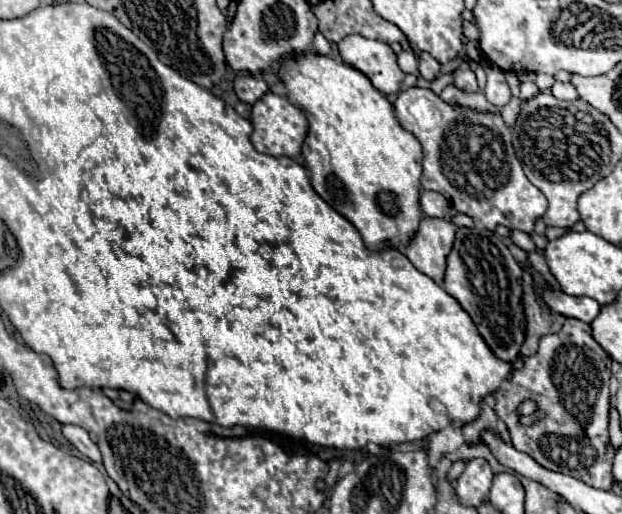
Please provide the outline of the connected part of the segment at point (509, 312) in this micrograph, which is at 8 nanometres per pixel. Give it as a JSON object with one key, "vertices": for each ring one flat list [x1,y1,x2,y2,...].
{"vertices":[[460,227,456,231,456,239,452,251,446,257,446,271,444,271,444,285,452,297,460,301,460,305,470,313,472,321,476,323,480,335,486,339,490,349,504,361,514,361,520,353,524,343,524,309,522,309,522,267,512,257,508,247,504,245,502,237,488,229,466,229]]}

